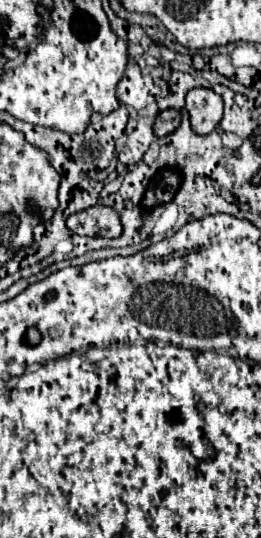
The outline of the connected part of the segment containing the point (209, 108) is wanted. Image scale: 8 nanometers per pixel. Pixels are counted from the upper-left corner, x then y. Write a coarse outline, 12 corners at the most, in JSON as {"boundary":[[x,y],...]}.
{"boundary":[[208,88],[186,94],[192,130],[214,132],[222,120],[222,98]]}

